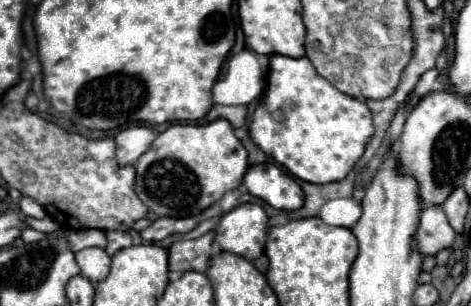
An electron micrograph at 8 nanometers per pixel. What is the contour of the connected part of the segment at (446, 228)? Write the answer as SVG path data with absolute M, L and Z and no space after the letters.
M425 208L421 212L421 222L415 232L417 252L421 256L433 256L455 242L455 232L447 222L443 208Z

